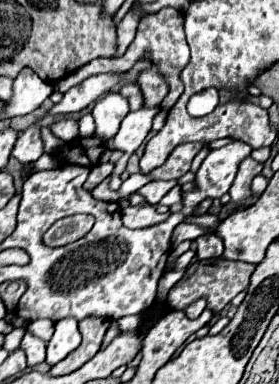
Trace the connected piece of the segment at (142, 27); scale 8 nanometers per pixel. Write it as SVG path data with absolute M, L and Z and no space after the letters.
M164 7L164 9L160 9L158 13L142 13L142 15L140 15L140 23L138 23L136 37L134 37L134 41L130 43L130 47L126 49L126 53L124 53L122 57L100 57L100 59L94 59L94 61L82 65L80 69L72 71L70 75L66 75L66 77L56 85L56 89L64 93L64 91L68 91L70 87L74 87L74 85L82 83L84 79L92 77L94 73L128 71L128 69L132 69L132 65L134 65L136 61L140 61L142 57L150 57L152 65L158 67L160 75L164 77L164 81L166 81L168 87L170 87L170 89L168 89L168 95L164 97L164 101L162 101L162 105L160 105L162 109L168 111L168 109L178 101L178 97L182 95L182 81L180 81L178 73L180 73L180 69L190 61L190 47L188 47L186 35L184 35L184 13L182 13L182 11L178 11L178 9L174 9L174 7Z

